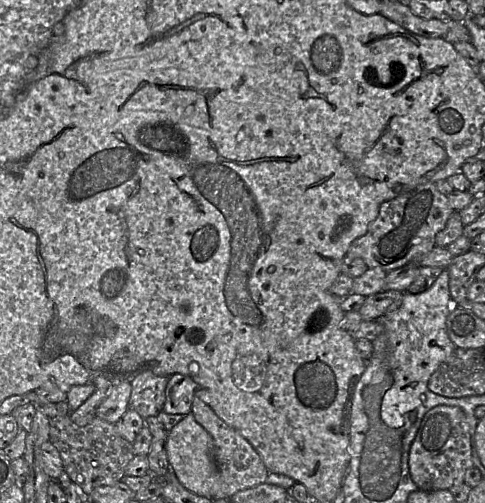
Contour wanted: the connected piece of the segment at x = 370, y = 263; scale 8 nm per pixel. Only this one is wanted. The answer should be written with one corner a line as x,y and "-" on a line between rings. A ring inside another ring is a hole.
434,183
420,184
409,192
384,201
366,234
351,243
346,256
360,257
368,268
378,267
388,273
431,251
436,246
436,234
445,227
453,212
448,197
440,193

